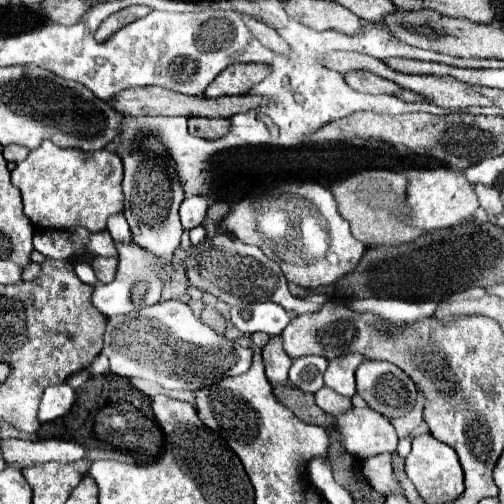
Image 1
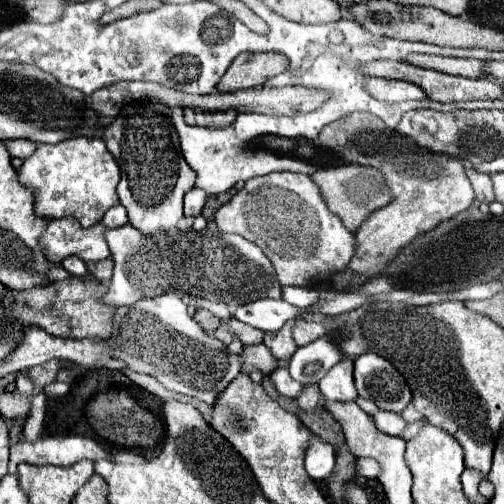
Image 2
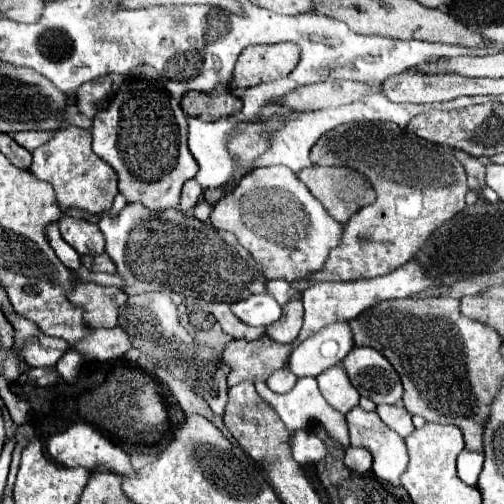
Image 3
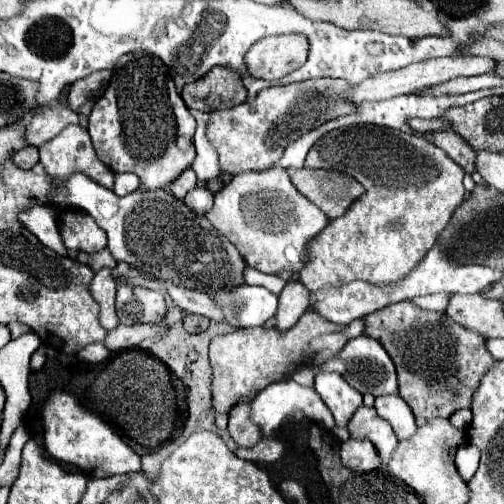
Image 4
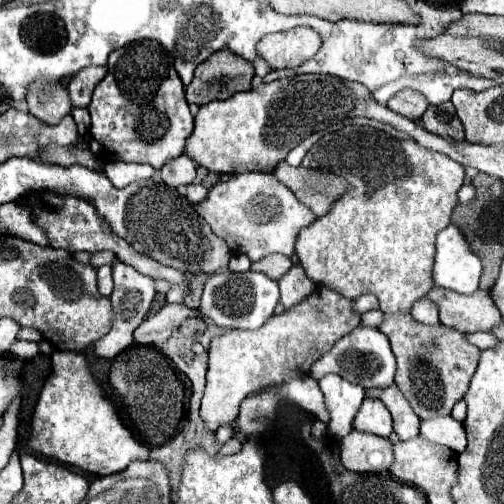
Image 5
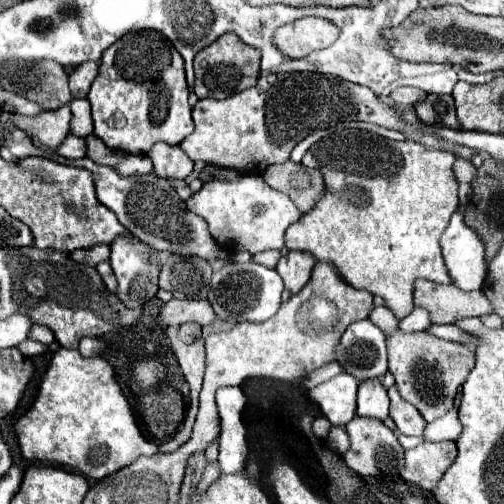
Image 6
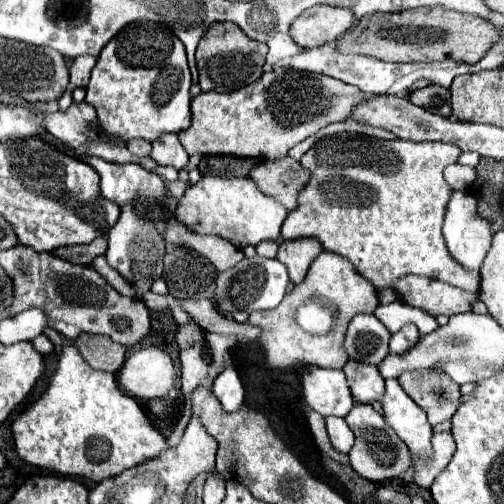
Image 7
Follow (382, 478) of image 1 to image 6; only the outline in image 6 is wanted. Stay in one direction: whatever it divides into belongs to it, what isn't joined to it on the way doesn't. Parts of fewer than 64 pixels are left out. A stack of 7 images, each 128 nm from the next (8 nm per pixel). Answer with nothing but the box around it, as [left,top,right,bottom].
[344,416,404,478]

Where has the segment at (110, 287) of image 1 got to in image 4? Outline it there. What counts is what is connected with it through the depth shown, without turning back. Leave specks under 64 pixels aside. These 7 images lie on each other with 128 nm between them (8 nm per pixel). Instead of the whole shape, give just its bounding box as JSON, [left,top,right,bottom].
[52,172,246,294]

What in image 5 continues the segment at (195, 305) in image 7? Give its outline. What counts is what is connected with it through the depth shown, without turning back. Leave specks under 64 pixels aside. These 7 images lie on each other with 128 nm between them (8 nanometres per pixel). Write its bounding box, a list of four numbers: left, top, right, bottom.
[134,304,202,344]

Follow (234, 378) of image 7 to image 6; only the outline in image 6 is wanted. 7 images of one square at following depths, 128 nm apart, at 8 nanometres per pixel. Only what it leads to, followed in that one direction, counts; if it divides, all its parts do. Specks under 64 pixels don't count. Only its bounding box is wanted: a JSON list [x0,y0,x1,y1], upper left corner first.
[216,388,247,474]

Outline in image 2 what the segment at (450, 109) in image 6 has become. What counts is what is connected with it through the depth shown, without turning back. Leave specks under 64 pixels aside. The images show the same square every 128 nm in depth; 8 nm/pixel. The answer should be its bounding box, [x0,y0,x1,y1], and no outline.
[466,168,494,204]

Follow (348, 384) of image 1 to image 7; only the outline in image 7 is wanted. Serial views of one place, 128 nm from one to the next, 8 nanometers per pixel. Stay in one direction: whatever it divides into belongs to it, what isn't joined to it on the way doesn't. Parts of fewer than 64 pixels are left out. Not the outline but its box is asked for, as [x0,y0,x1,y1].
[302,366,354,416]

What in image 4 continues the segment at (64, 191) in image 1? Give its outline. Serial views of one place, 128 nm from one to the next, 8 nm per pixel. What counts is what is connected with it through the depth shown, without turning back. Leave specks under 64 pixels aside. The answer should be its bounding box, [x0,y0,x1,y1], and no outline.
[40,124,114,188]

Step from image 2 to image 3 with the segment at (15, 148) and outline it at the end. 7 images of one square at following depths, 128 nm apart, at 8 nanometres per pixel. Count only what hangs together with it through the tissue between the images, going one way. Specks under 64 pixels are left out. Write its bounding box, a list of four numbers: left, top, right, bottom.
[14,130,56,150]

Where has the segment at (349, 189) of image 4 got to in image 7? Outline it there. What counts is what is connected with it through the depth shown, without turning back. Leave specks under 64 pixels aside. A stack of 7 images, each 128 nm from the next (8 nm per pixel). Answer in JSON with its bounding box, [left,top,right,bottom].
[250,156,310,210]

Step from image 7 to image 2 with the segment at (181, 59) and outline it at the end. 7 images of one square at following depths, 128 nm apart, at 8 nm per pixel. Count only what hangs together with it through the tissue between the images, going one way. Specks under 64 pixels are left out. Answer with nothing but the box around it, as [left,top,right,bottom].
[104,100,196,236]

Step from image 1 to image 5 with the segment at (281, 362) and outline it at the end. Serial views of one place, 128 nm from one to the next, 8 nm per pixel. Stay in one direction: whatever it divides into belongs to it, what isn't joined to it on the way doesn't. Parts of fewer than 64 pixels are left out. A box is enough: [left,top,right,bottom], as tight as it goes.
[280,264,316,308]

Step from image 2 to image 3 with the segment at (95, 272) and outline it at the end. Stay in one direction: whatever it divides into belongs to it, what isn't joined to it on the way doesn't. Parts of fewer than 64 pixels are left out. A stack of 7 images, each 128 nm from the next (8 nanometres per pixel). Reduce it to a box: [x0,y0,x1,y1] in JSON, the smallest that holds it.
[82,252,116,274]

